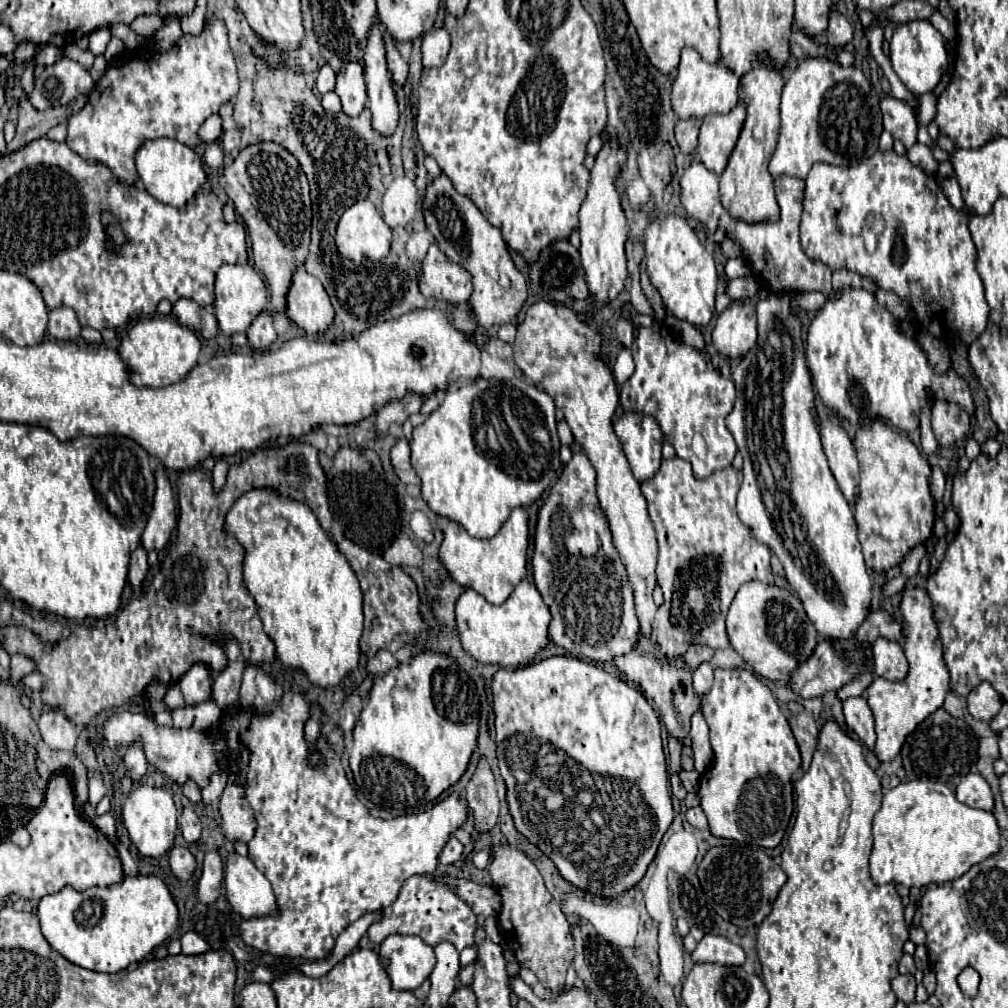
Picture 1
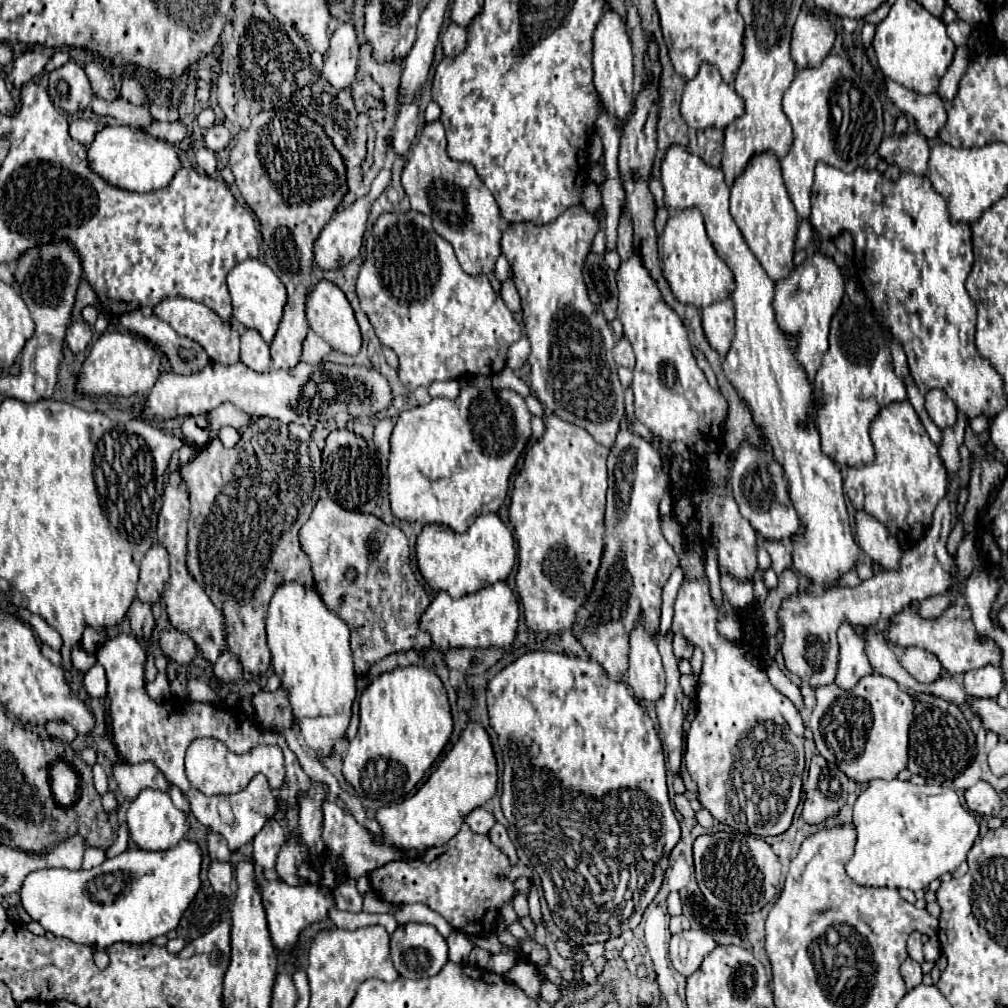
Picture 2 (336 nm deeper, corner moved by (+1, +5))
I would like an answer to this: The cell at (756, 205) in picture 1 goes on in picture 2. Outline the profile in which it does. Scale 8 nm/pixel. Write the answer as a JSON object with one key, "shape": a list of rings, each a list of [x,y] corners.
{"shape":[[[763,152],[755,156],[745,172],[731,186],[731,216],[769,278],[775,282],[787,278],[793,270],[797,212],[785,190],[781,166],[773,152]]]}

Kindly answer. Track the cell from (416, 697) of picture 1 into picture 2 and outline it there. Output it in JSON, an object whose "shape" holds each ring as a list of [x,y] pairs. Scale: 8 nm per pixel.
{"shape":[[[395,668],[371,680],[361,694],[359,706],[361,724],[357,736],[347,746],[343,776],[363,798],[379,800],[381,804],[403,800],[431,768],[453,732],[445,686],[427,668]]]}

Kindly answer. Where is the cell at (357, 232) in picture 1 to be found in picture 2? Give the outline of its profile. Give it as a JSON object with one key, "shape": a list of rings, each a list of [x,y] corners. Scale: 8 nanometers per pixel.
{"shape":[[[359,198],[345,210],[337,212],[315,240],[315,264],[321,270],[337,270],[349,264],[363,244],[369,218],[369,200]]]}

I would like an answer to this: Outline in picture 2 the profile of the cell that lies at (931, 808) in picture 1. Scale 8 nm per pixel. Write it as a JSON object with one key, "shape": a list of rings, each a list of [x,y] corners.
{"shape":[[[873,780],[853,806],[857,846],[847,874],[859,886],[925,890],[945,872],[955,872],[979,836],[979,824],[961,806],[955,790],[915,786],[901,780]]]}

